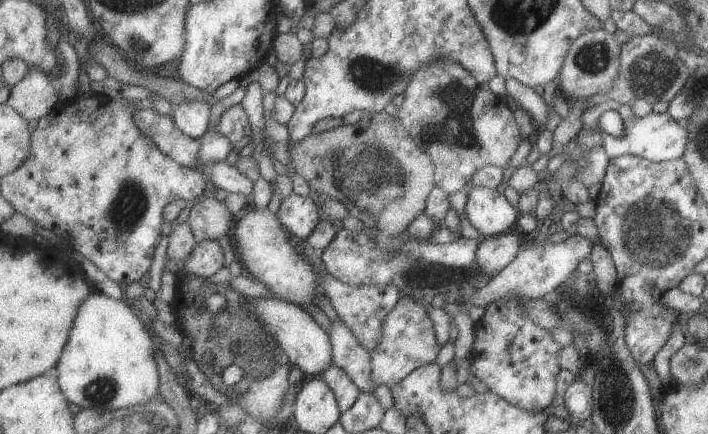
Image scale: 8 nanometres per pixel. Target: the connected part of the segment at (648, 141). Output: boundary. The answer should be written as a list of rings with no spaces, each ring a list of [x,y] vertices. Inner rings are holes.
[[[614,100],[605,101],[592,109],[585,109],[579,116],[581,126],[591,128],[598,132],[602,138],[602,147],[606,155],[612,159],[621,155],[633,155],[651,162],[668,161],[678,159],[684,153],[688,132],[683,123],[673,120],[669,114],[649,113],[641,118],[637,118],[632,113],[630,105],[622,105]],[[607,111],[615,111],[620,114],[623,126],[625,127],[624,135],[621,138],[615,138],[607,135],[598,128],[598,118],[600,114]]]

